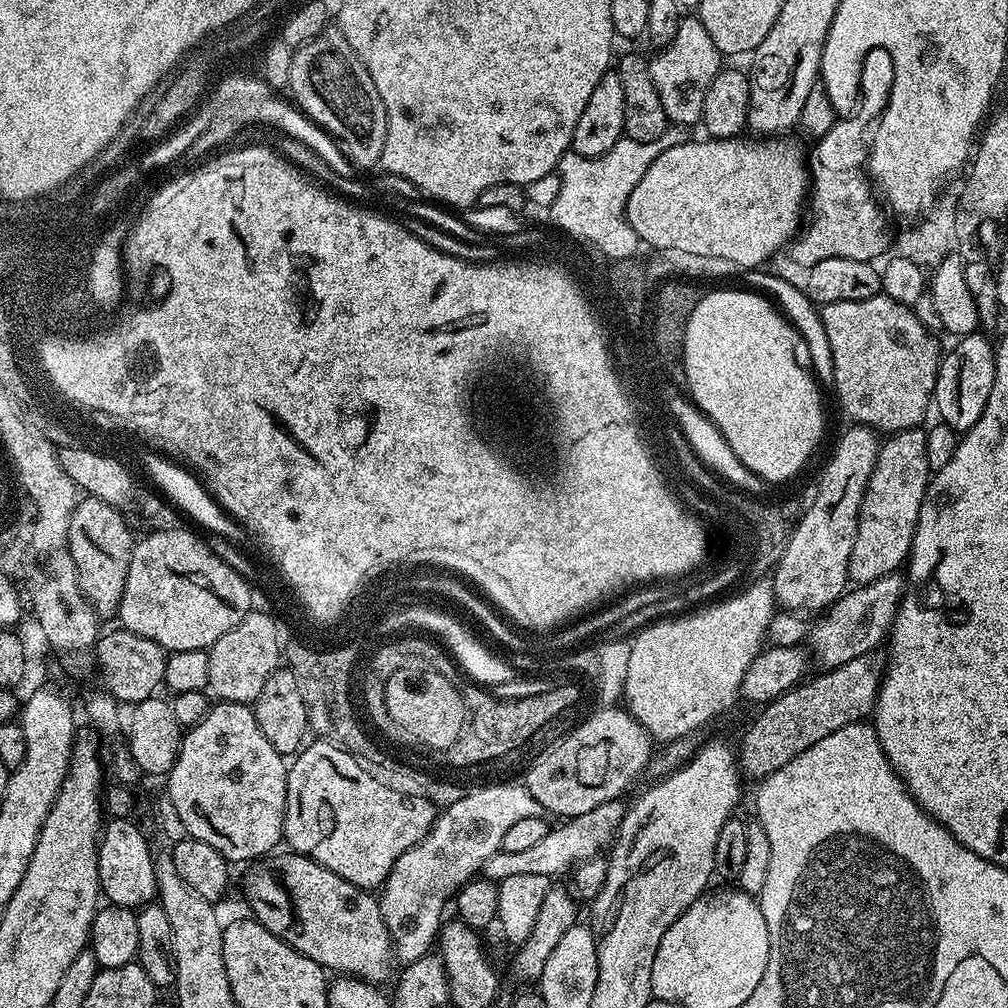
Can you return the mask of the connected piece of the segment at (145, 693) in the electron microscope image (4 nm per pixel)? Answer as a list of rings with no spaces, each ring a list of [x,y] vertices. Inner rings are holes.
[[[115,631],[108,632],[105,636],[103,633],[96,641],[94,664],[96,660],[100,667],[100,680],[104,683],[101,685],[124,706],[149,700],[161,691],[168,656],[164,649],[158,646],[158,642],[150,642],[150,638],[142,638],[133,632]]]

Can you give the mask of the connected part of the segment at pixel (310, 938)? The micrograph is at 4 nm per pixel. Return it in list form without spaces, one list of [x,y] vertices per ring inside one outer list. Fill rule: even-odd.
[[[273,855],[269,860],[261,858],[247,865],[244,892],[252,907],[251,915],[266,925],[275,936],[281,936],[287,944],[294,946],[294,950],[306,954],[306,958],[314,958],[314,962],[318,962],[326,970],[332,971],[333,968],[336,974],[362,977],[368,983],[383,985],[383,980],[392,972],[394,953],[386,922],[382,922],[379,899],[371,891],[346,882],[346,878],[334,874],[311,856],[287,855]]]

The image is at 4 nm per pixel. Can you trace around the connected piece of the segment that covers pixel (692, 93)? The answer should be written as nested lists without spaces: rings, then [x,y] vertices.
[[[685,15],[678,26],[678,34],[657,52],[660,53],[656,57],[651,57],[649,72],[669,125],[699,125],[704,119],[702,106],[706,102],[706,90],[710,90],[710,82],[714,82],[722,67],[722,54],[718,46],[714,46],[710,34],[706,34],[706,26],[702,26],[699,15]]]

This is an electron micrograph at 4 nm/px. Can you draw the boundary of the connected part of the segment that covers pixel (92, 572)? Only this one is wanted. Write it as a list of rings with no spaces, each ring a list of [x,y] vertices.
[[[85,495],[79,501],[70,520],[68,531],[68,549],[74,558],[76,574],[80,579],[80,593],[88,599],[97,617],[115,617],[120,611],[120,599],[122,590],[126,586],[126,574],[130,570],[130,558],[132,557],[132,545],[134,535],[128,529],[125,513],[115,509],[113,505],[102,502],[97,496]]]

